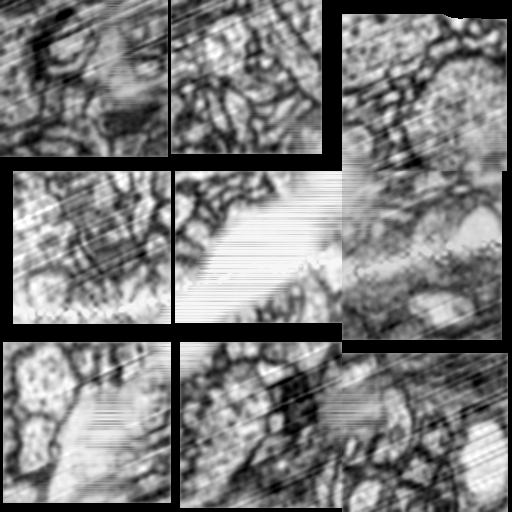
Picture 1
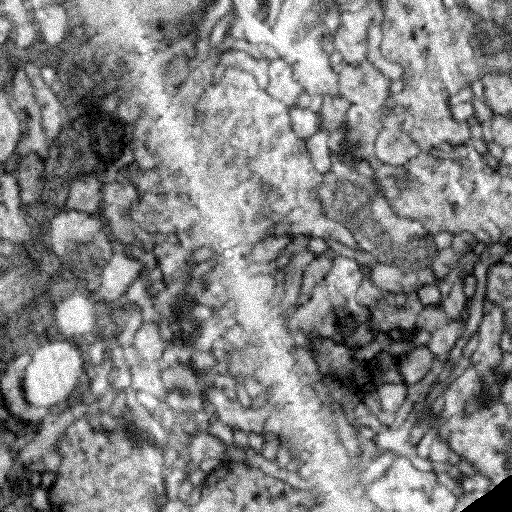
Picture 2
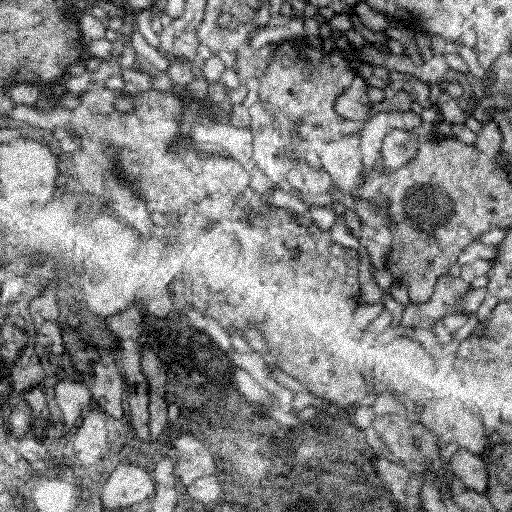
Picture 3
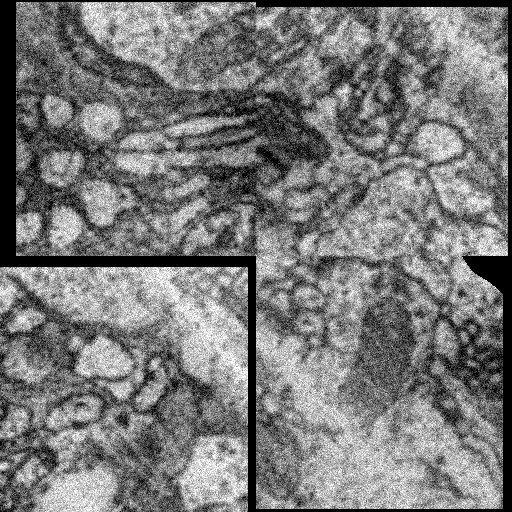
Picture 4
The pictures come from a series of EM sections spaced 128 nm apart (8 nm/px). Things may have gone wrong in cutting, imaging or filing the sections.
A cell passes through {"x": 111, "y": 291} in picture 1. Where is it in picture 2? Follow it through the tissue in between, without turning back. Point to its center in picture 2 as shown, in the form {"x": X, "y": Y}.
{"x": 304, "y": 122}

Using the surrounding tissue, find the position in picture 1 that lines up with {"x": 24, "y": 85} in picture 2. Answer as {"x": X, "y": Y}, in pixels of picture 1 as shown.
{"x": 336, "y": 501}

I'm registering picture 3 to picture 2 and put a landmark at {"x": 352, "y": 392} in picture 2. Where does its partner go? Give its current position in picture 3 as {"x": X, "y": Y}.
{"x": 279, "y": 61}

